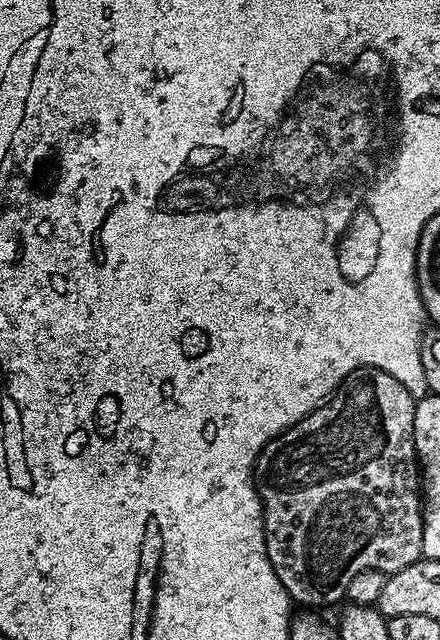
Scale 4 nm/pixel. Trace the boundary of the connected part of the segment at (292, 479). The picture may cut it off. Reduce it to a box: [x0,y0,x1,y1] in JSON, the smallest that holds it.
[254,369,424,607]

